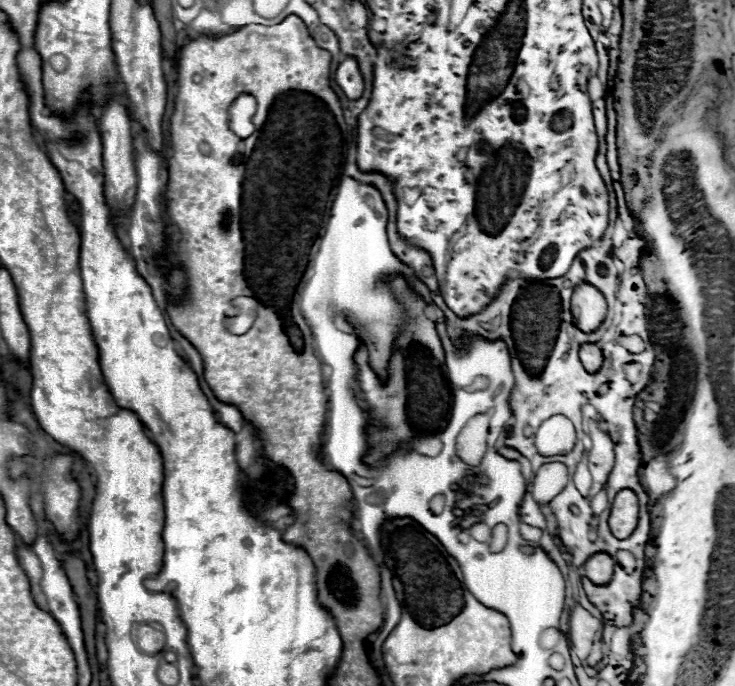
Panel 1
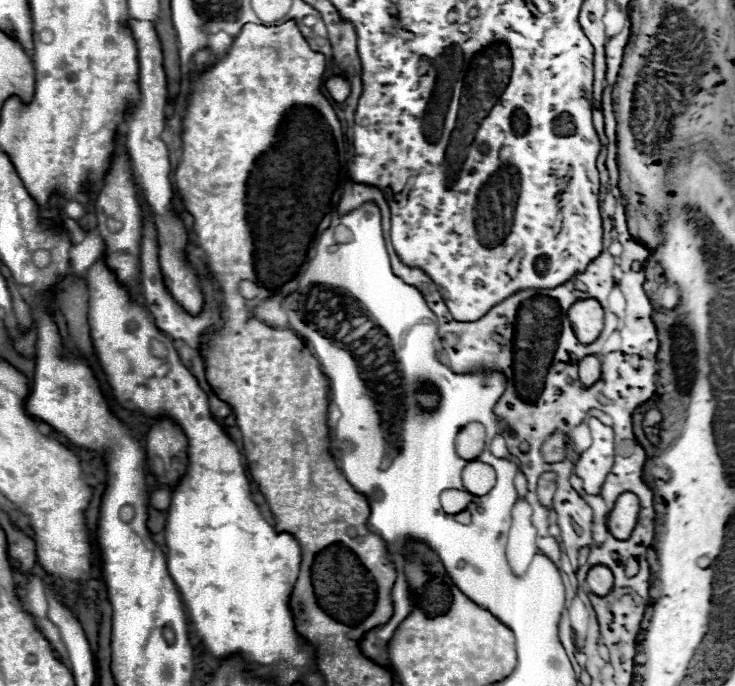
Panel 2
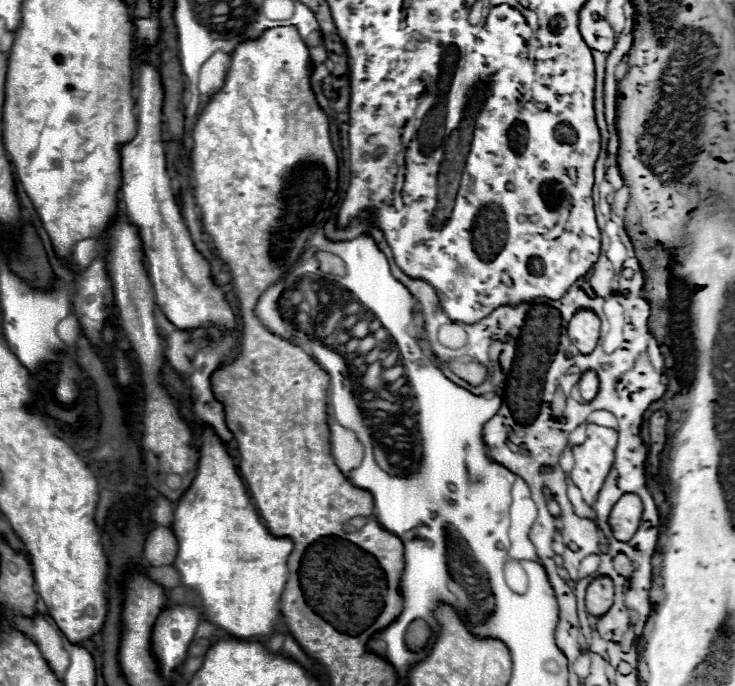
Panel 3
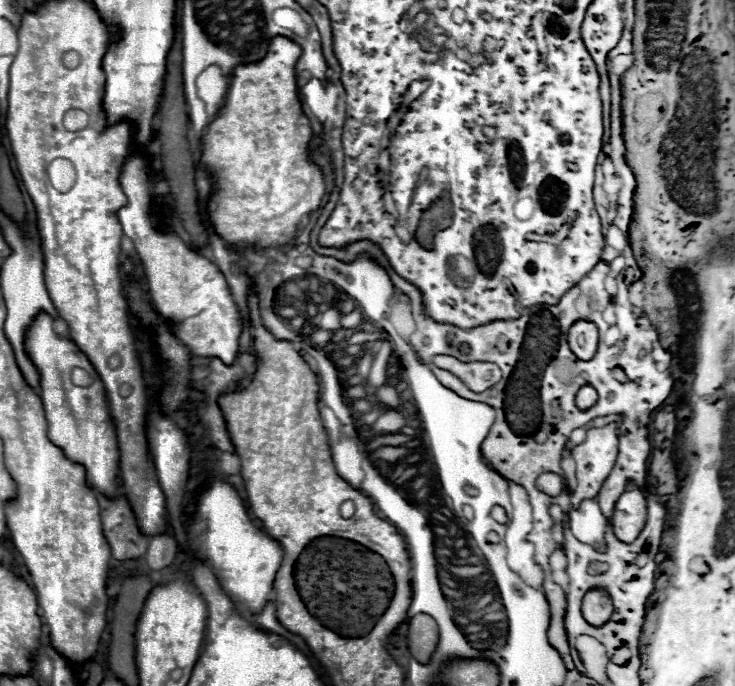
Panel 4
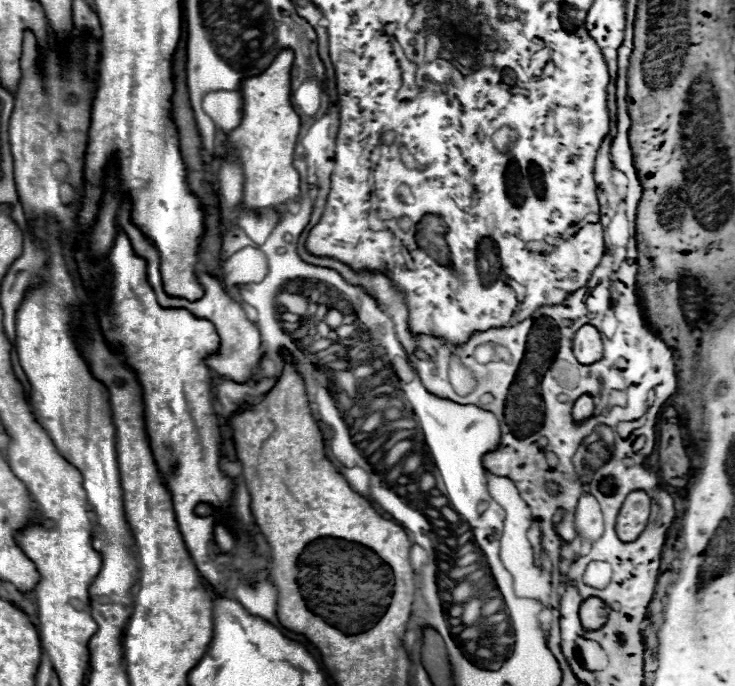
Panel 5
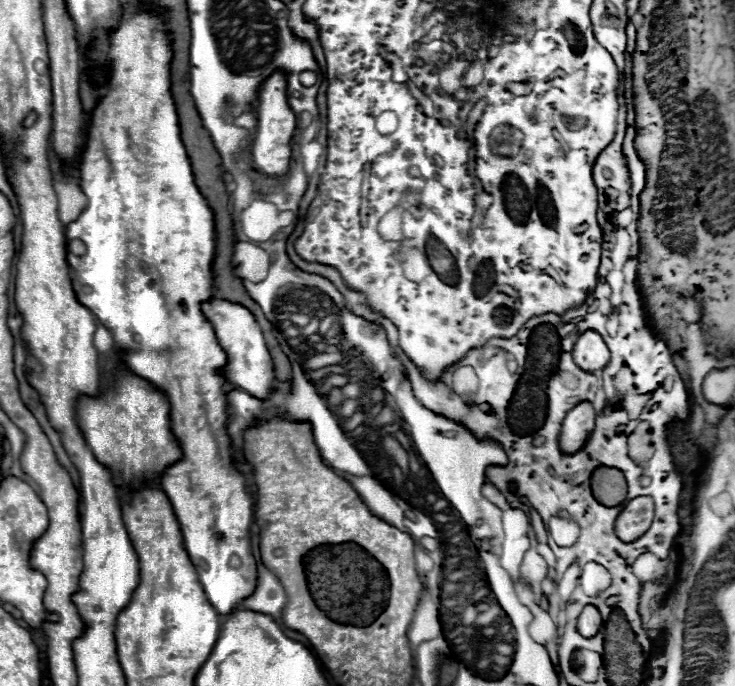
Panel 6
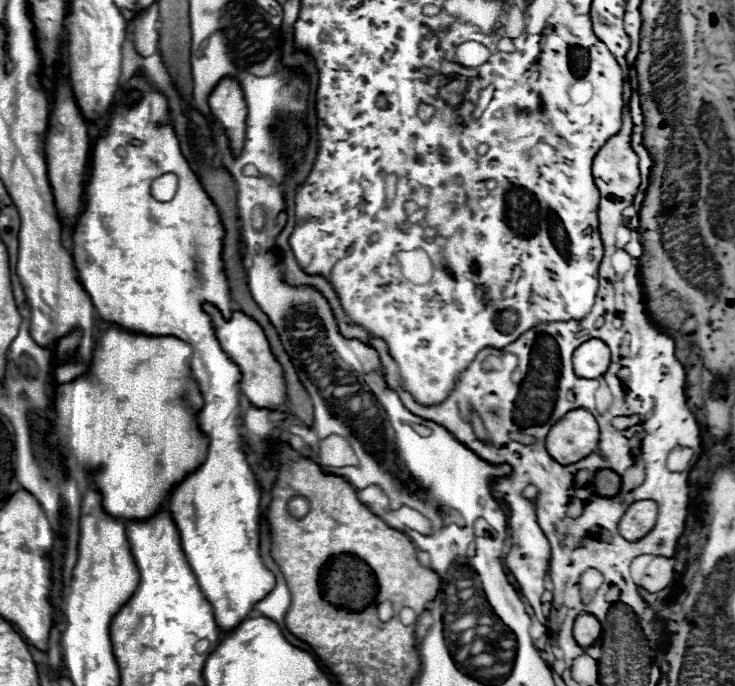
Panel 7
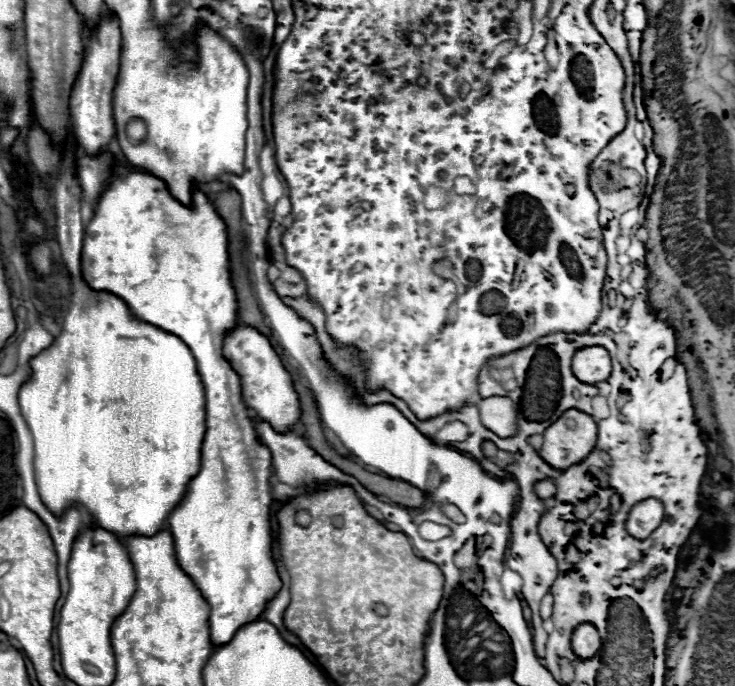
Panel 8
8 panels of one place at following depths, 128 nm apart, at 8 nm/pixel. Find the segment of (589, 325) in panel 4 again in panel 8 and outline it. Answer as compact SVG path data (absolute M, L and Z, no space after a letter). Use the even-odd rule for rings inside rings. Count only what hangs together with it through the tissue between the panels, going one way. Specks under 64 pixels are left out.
M602 346L580 348L572 358L572 372L584 384L596 384L608 380L610 370L612 370L610 354Z

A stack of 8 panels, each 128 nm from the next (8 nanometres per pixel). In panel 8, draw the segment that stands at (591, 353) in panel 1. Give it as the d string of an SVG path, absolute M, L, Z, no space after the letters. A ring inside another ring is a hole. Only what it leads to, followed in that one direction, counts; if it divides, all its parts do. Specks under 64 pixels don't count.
M580 410L564 412L544 432L544 444L538 454L554 468L566 470L582 462L596 446L596 422Z

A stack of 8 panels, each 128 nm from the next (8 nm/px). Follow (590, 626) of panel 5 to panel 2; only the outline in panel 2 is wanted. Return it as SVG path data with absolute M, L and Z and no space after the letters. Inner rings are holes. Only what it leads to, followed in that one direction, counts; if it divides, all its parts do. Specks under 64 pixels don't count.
M596 564L588 570L586 576L586 586L590 592L598 594L598 596L606 596L612 590L612 582L614 582L614 574L608 566L604 564Z

